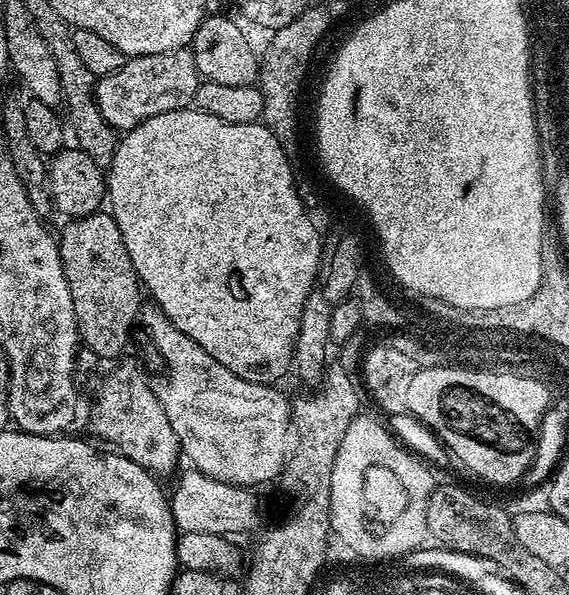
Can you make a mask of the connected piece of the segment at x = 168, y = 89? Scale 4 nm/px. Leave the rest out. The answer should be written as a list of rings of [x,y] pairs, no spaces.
[[[191,49],[154,52],[150,56],[128,58],[118,72],[96,79],[96,103],[106,124],[118,132],[127,132],[150,120],[150,116],[191,107],[201,81]]]

